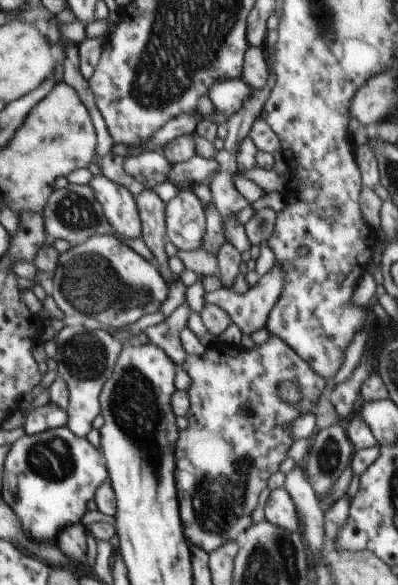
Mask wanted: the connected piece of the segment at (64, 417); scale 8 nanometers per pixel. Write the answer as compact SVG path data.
M51 402L38 409L27 410L24 415L26 416L24 428L27 435L65 427L68 423L68 412Z

